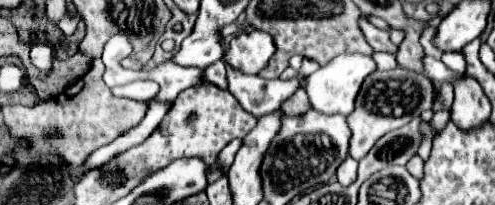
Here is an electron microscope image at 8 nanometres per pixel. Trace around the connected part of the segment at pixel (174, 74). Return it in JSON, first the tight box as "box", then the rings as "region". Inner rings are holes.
{"box":[152,62,204,102],"region":[[[164,62],[160,66],[156,66],[156,72],[152,74],[162,74],[162,86],[160,92],[152,98],[158,102],[174,102],[176,96],[194,86],[200,84],[200,76],[204,74],[200,68],[178,68],[178,64],[170,64]]]}

